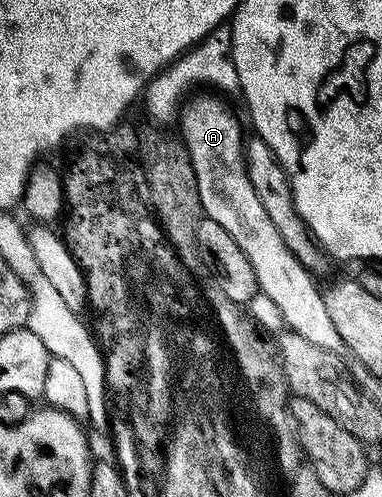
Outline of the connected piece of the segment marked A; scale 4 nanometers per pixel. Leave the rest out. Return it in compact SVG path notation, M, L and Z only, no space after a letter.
M210 92L199 93L191 97L180 111L180 141L196 172L196 188L200 192L203 215L216 220L216 224L220 224L220 228L224 228L224 232L228 232L228 236L240 244L240 252L248 256L252 272L256 272L259 291L276 304L289 329L304 336L304 340L316 344L321 350L341 351L340 332L336 332L336 324L332 324L332 316L328 316L328 308L324 308L322 290L314 283L317 282L315 275L306 270L304 264L292 256L288 244L280 240L280 232L276 232L264 205L256 196L254 182L246 171L244 135L237 116L213 96L218 97Z

